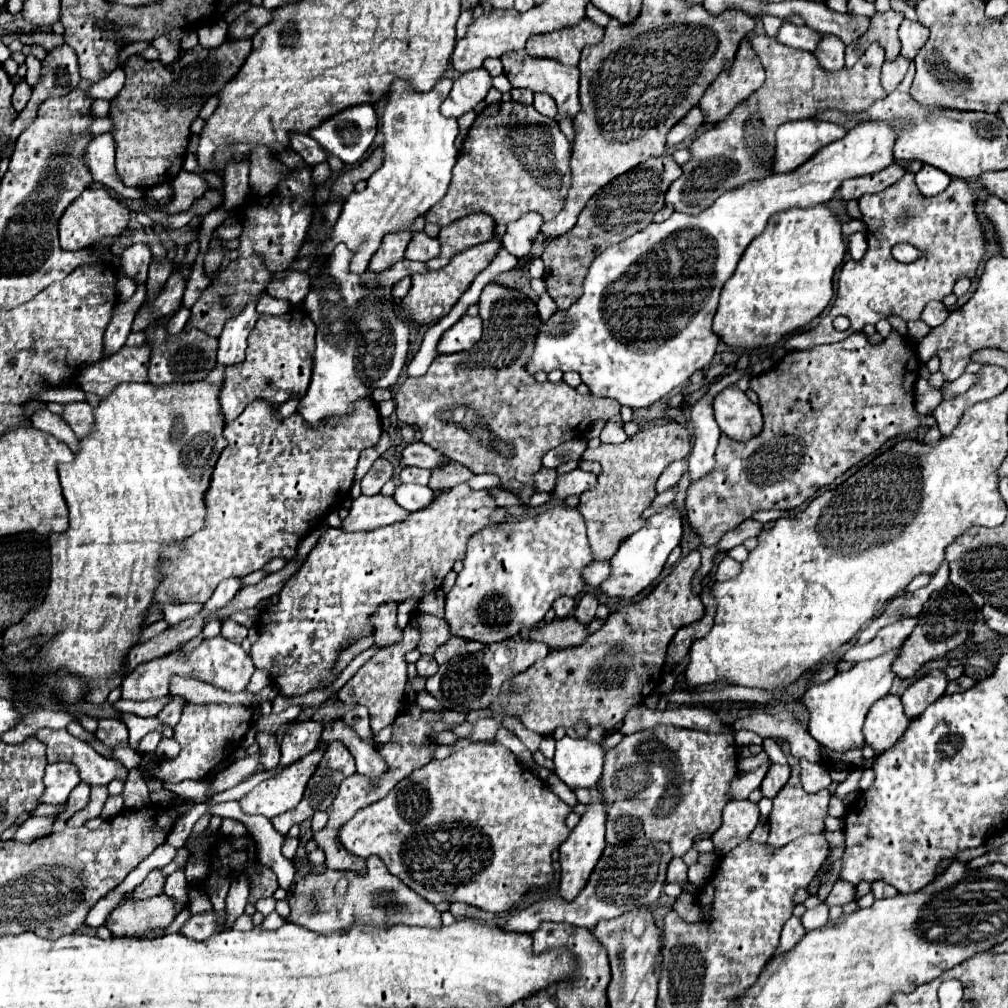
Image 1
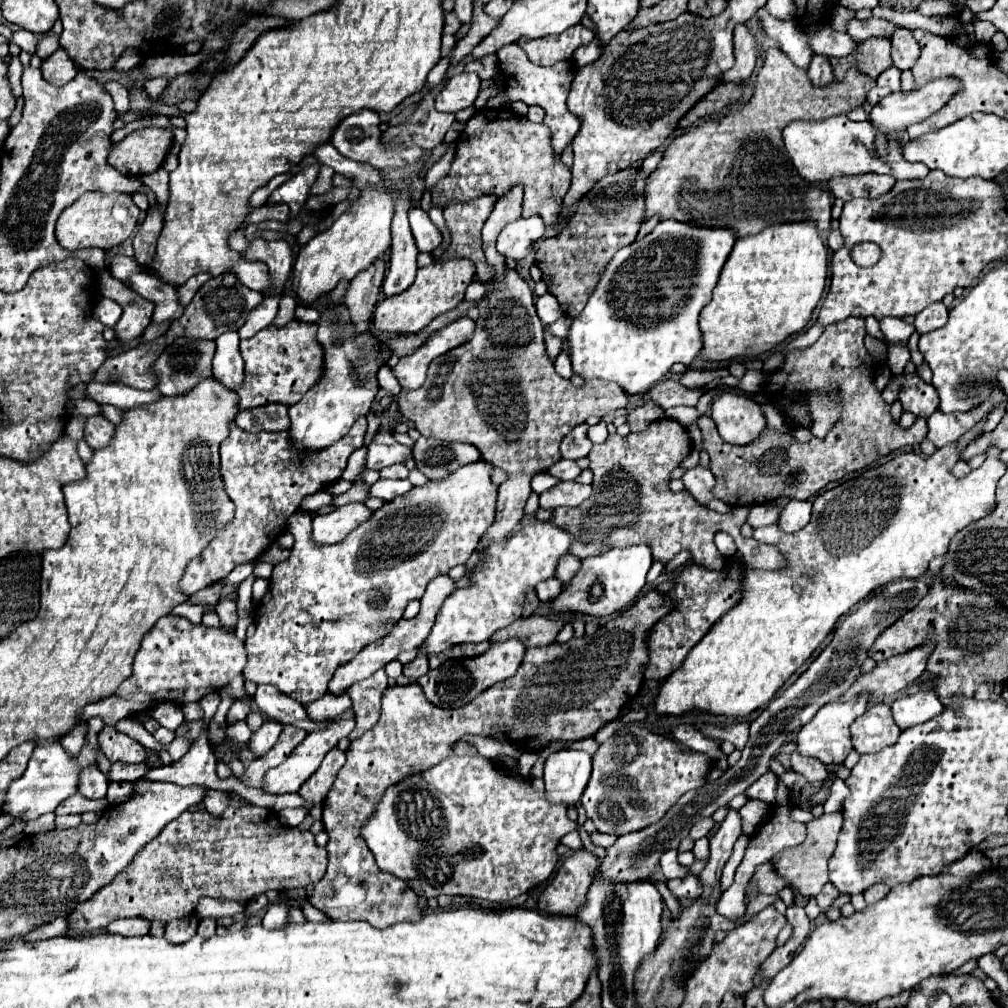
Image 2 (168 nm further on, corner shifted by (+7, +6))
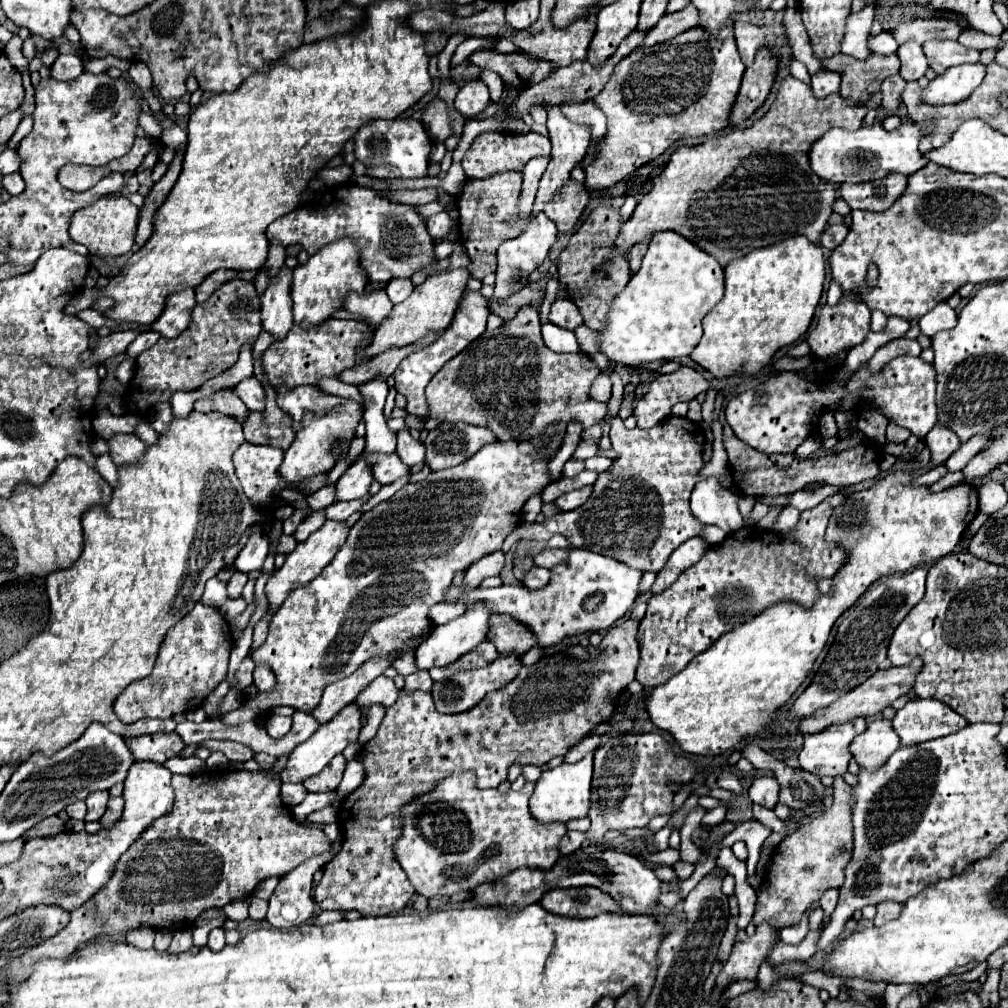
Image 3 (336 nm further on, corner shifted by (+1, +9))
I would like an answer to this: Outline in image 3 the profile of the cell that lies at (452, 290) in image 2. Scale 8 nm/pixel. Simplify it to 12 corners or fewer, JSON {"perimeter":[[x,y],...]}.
{"perimeter":[[466,267],[428,275],[394,305],[368,353],[418,341],[454,319]]}

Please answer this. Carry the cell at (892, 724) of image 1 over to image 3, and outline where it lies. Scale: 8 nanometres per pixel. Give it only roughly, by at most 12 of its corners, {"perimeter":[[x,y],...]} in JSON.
{"perimeter":[[876,717],[852,743],[860,767],[878,769],[900,737],[892,721]]}

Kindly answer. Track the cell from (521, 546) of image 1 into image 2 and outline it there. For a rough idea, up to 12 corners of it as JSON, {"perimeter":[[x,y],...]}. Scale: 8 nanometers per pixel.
{"perimeter":[[532,522],[492,544],[418,652],[490,640],[572,536]]}

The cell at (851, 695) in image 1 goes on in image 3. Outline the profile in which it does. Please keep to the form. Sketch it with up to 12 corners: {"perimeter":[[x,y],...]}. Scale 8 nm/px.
{"perimeter":[[866,719],[806,733],[800,767],[814,775],[844,775],[848,745]]}

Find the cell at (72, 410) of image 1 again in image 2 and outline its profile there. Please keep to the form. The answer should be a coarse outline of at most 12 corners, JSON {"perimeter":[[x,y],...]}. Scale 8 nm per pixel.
{"perimeter":[[104,416],[86,420],[84,440],[90,448],[106,448],[114,424]]}

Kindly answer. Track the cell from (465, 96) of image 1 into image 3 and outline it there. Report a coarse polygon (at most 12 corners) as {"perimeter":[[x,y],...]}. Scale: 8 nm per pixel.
{"perimeter":[[476,79],[460,87],[454,107],[466,119],[484,111],[490,95]]}

